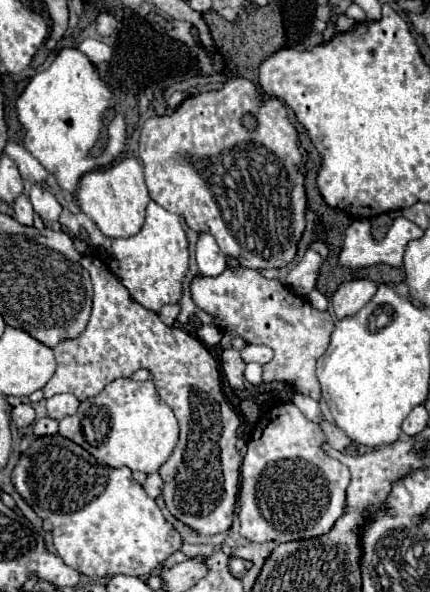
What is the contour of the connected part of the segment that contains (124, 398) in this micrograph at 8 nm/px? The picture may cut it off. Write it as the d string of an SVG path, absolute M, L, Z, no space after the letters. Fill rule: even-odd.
M115 379L99 395L83 401L75 415L61 419L59 433L85 447L85 451L89 451L97 461L109 467L129 467L131 471L143 471L149 475L169 459L179 437L179 425L151 381L137 383L131 379ZM89 407L105 407L105 411L109 411L109 435L105 435L101 443L89 443L83 433L81 421Z

